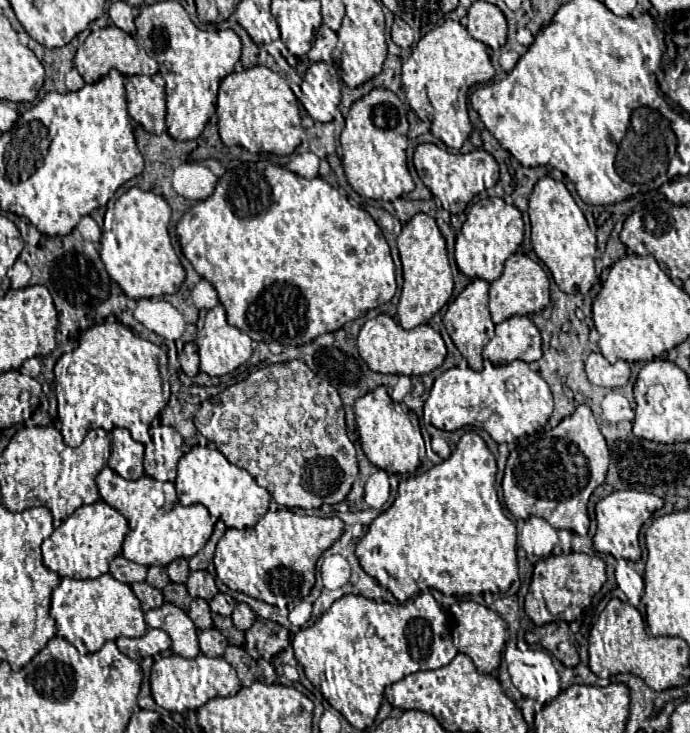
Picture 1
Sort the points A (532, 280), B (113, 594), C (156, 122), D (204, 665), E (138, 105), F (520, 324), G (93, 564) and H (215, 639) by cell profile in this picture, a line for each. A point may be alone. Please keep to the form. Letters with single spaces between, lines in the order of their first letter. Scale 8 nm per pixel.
A
B
C E
D
F
G
H

